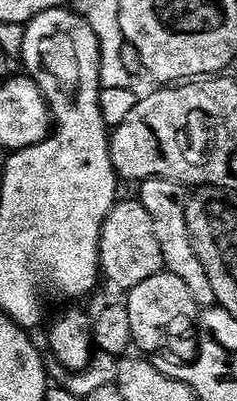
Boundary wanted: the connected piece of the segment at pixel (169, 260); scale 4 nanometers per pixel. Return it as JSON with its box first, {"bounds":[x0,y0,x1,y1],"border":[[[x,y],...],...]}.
{"bounds":[136,176,215,306],"border":[[[169,176],[148,178],[141,181],[137,188],[136,199],[140,206],[144,206],[144,210],[148,210],[148,218],[152,218],[152,231],[156,234],[157,245],[160,246],[163,269],[184,281],[184,286],[188,286],[188,291],[199,306],[213,305],[215,299],[212,286],[208,283],[208,274],[204,274],[204,265],[200,263],[200,258],[196,258],[196,250],[192,250],[192,242],[188,238],[187,189],[177,179]]]}

